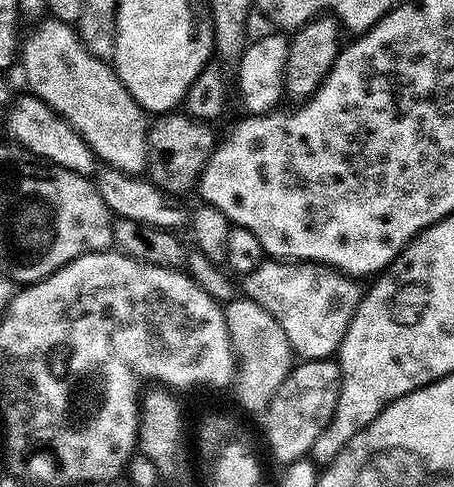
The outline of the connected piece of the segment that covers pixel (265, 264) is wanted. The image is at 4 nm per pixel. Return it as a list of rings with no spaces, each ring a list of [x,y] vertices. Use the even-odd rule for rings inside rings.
[[[262,259],[249,273],[244,274],[240,292],[250,297],[263,311],[275,315],[275,323],[283,327],[287,343],[298,358],[307,361],[323,361],[332,358],[334,346],[325,345],[321,349],[321,340],[333,340],[340,343],[352,315],[345,305],[337,305],[337,281],[345,274],[327,265],[318,265],[311,261],[283,261],[280,259]]]

